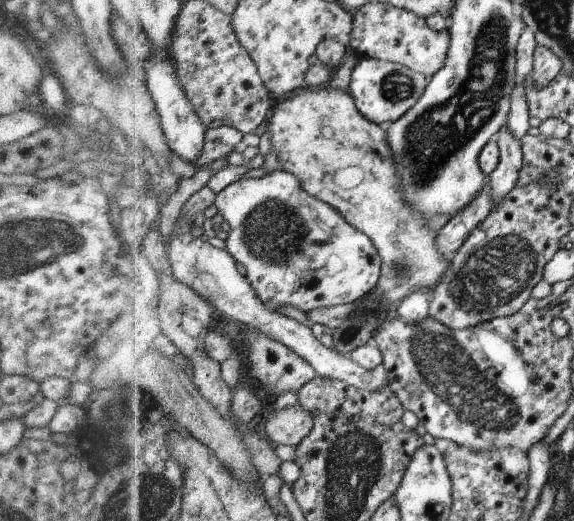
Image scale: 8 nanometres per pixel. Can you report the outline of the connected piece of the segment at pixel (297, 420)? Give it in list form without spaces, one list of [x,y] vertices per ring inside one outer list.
[[[302,403],[292,408],[278,410],[267,423],[265,431],[275,445],[299,446],[312,434],[315,427],[312,412],[304,410]]]

